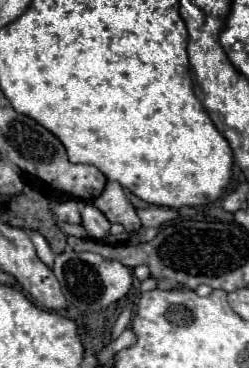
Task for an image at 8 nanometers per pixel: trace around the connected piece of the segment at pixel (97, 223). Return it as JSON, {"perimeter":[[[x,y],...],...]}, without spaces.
{"perimeter":[[[85,204],[83,210],[81,210],[81,226],[85,228],[87,236],[89,238],[95,238],[95,240],[105,240],[109,238],[109,228],[111,228],[111,222],[93,206],[93,204]]]}

